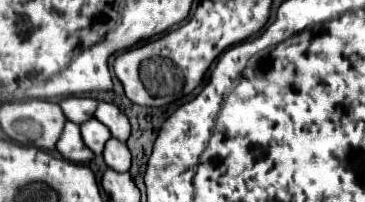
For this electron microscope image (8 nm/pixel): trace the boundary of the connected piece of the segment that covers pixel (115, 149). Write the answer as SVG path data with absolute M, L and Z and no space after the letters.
M114 137L108 139L108 143L104 147L104 161L114 171L120 171L120 173L128 171L130 169L130 151L128 151L126 143L116 141Z

